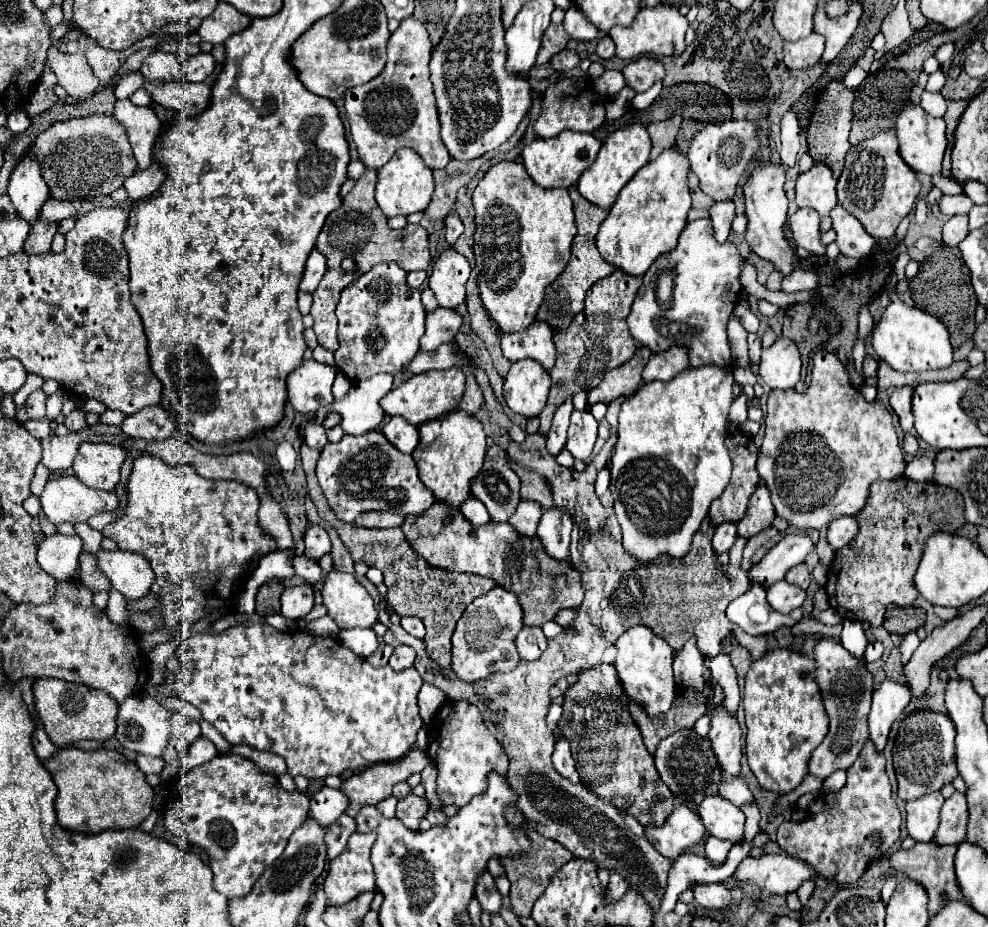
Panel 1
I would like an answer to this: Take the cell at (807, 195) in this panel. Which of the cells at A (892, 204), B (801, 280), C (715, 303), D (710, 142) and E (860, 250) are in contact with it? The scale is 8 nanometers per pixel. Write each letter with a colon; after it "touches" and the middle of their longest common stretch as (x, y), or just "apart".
A: touches (836, 191)
B: apart
C: apart
D: apart
E: touches (831, 216)

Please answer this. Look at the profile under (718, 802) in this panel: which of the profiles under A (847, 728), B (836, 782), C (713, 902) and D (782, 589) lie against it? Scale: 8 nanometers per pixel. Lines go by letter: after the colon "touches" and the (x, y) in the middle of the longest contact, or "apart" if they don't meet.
A: apart
B: apart
C: apart
D: apart

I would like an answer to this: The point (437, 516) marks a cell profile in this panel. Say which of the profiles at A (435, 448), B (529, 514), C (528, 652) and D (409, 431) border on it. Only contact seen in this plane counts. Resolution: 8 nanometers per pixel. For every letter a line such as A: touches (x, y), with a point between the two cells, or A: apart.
A: touches (447, 504)
B: touches (518, 533)
C: touches (532, 624)
D: apart

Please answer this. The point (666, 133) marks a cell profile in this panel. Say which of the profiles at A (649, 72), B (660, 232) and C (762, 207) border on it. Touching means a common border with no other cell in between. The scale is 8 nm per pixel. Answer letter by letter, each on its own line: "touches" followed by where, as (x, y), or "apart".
A: apart
B: touches (661, 152)
C: apart

